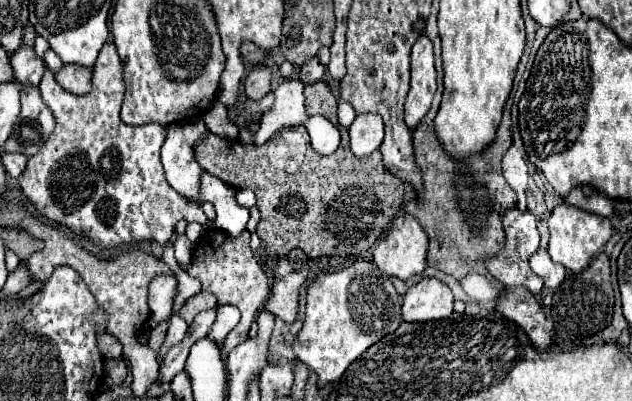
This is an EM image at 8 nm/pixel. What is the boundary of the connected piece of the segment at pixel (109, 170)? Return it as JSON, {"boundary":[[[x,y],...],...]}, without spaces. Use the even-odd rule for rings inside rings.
{"boundary":[[[112,42],[104,44],[100,56],[94,66],[94,80],[92,90],[86,96],[76,96],[56,82],[56,78],[46,70],[40,92],[46,106],[54,112],[56,128],[46,144],[28,160],[24,174],[18,178],[22,192],[26,198],[36,206],[36,210],[46,216],[48,220],[68,226],[74,232],[86,234],[100,246],[118,246],[136,240],[156,240],[160,246],[168,244],[178,220],[186,218],[198,224],[212,224],[202,212],[201,203],[193,203],[174,192],[170,188],[164,168],[160,162],[160,146],[166,136],[166,128],[160,124],[146,124],[146,126],[126,126],[120,120],[120,106],[124,100],[124,76],[122,76],[122,62]]]}

